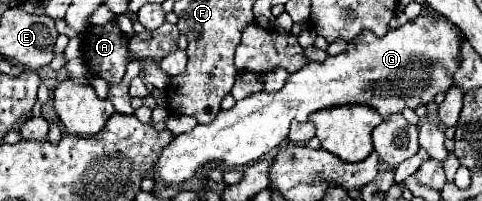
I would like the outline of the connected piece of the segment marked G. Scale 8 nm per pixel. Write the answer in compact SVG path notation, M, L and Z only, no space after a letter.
M417 17L411 23L411 41L409 21L397 29L389 29L383 37L361 33L341 55L327 57L325 63L307 63L303 69L291 73L281 91L259 91L237 101L233 109L219 111L213 123L197 125L189 133L175 137L157 157L155 171L163 181L179 185L213 161L247 165L277 147L287 137L293 119L307 121L311 113L329 107L367 105L383 117L401 113L403 109L425 107L437 93L445 93L453 85L453 73L461 59L459 43L463 33L445 17L439 21Z

